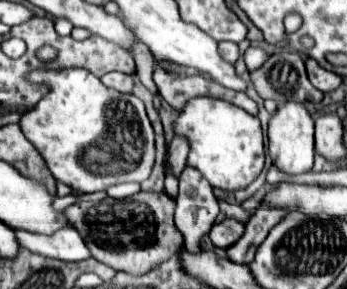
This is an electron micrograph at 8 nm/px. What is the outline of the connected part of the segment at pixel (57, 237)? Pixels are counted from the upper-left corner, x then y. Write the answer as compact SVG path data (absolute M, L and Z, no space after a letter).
M62 228L62 230L54 232L52 236L16 230L16 238L22 248L28 248L34 254L42 254L42 256L56 258L56 260L80 262L80 260L86 260L92 256L86 242L74 228Z

